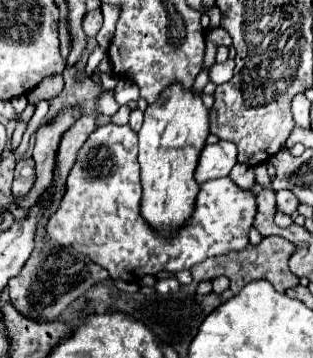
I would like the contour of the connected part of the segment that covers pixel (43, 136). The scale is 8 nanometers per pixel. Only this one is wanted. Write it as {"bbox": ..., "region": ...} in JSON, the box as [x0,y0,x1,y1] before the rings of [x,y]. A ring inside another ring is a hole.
{"bbox":[17,109,81,209],"region":[[[63,109],[53,123],[41,127],[37,131],[35,147],[33,147],[33,161],[37,165],[37,181],[35,181],[33,193],[29,193],[29,197],[17,199],[17,203],[21,207],[29,209],[37,201],[37,195],[41,193],[41,189],[45,185],[49,185],[51,173],[53,173],[53,161],[55,161],[55,155],[57,155],[57,141],[61,139],[63,129],[73,125],[73,119],[77,119],[79,115],[81,115],[79,109]]]}

